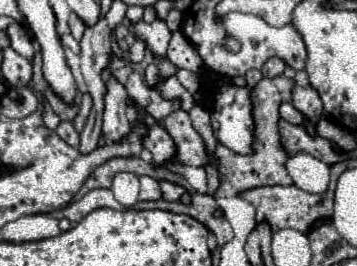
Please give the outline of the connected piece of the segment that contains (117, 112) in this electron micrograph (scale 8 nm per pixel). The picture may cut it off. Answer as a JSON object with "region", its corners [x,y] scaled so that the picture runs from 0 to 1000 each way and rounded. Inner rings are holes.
{"region":[[[303,293],[297,308],[303,346],[291,361],[291,474],[286,474],[286,504],[303,534],[342,534],[342,519],[353,519],[353,504],[364,504],[364,474],[370,459],[353,436],[359,391],[353,391],[353,338],[342,316],[331,316],[319,293]]]}

